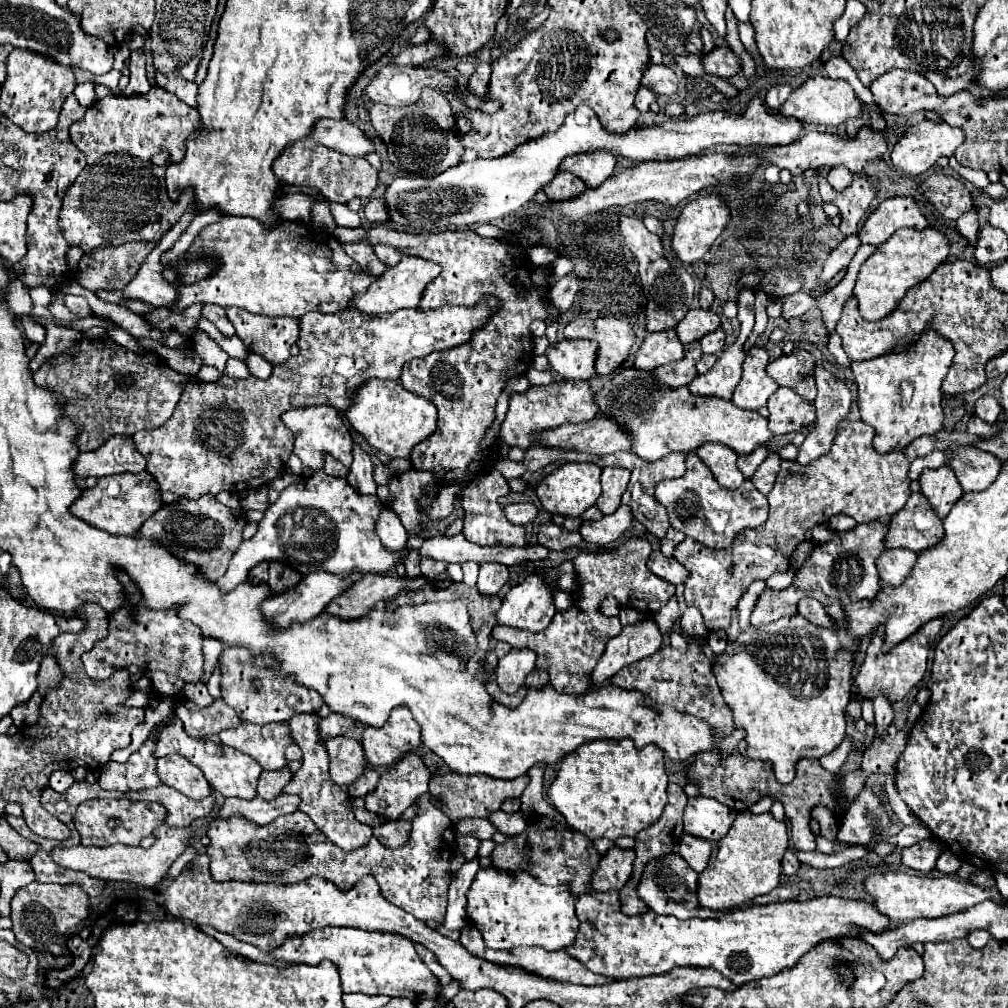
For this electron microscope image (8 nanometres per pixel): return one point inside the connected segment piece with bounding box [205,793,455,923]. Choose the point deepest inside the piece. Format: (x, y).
(415, 877)

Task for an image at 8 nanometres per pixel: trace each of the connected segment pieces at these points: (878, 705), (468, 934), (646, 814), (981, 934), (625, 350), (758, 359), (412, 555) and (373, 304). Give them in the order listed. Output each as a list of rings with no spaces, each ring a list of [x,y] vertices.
[[[879,695],[873,699],[873,705],[875,705],[875,727],[877,727],[877,733],[879,735],[887,735],[887,727],[893,723],[893,715],[895,715],[895,709],[893,709],[893,703]]]
[[[463,927],[459,941],[461,941],[461,945],[463,945],[469,953],[479,955],[479,957],[483,957],[483,959],[491,957],[491,951],[485,947],[485,941],[483,941],[483,937],[481,937],[481,933],[479,933],[477,927]]]
[[[631,739],[589,741],[563,757],[547,795],[571,829],[589,839],[607,837],[615,841],[623,835],[635,837],[661,817],[668,803],[668,784],[663,751],[657,745],[637,749]]]
[[[977,929],[977,931],[973,931],[973,933],[967,935],[967,941],[971,943],[971,947],[975,947],[975,949],[983,949],[989,941],[995,941],[995,937],[993,937],[991,933],[987,933],[985,929]]]
[[[598,317],[595,320],[577,319],[565,327],[567,339],[593,339],[599,343],[597,351],[597,373],[609,373],[629,359],[629,351],[635,343],[633,329],[615,317]]]
[[[755,345],[747,353],[743,361],[743,375],[739,385],[735,387],[733,393],[733,403],[741,409],[759,409],[767,403],[769,395],[775,393],[779,387],[767,373],[765,367],[769,363],[769,355],[763,347]]]
[[[409,551],[405,569],[407,569],[407,577],[409,579],[415,579],[415,577],[421,575],[421,571],[419,571],[419,551]]]
[[[403,257],[395,267],[387,269],[381,277],[377,277],[375,283],[371,283],[365,293],[355,295],[349,307],[355,307],[357,311],[367,315],[383,315],[383,313],[395,313],[399,309],[413,309],[417,307],[425,285],[433,281],[437,275],[439,275],[437,263],[427,259],[417,259],[417,257]]]

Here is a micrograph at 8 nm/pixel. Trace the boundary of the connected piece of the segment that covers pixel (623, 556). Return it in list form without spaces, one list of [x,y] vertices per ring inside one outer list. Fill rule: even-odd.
[[[643,537],[629,539],[627,543],[601,551],[575,557],[575,575],[577,575],[577,599],[567,611],[557,611],[547,629],[539,633],[527,633],[515,629],[515,649],[531,649],[537,653],[535,669],[549,673],[549,683],[559,693],[585,693],[589,683],[589,673],[601,659],[605,645],[611,637],[619,635],[621,623],[619,617],[607,617],[601,613],[601,603],[607,597],[615,597],[623,607],[635,607],[637,611],[657,613],[667,601],[675,595],[675,585],[655,577],[645,561],[651,553],[651,545]]]

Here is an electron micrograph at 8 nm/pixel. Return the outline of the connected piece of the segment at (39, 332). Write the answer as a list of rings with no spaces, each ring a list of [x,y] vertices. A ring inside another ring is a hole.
[[[21,315],[21,321],[23,321],[23,329],[25,329],[25,337],[31,341],[31,343],[37,343],[37,341],[43,341],[43,335],[45,335],[45,329],[39,327],[37,329],[37,323],[33,323],[27,315]]]

